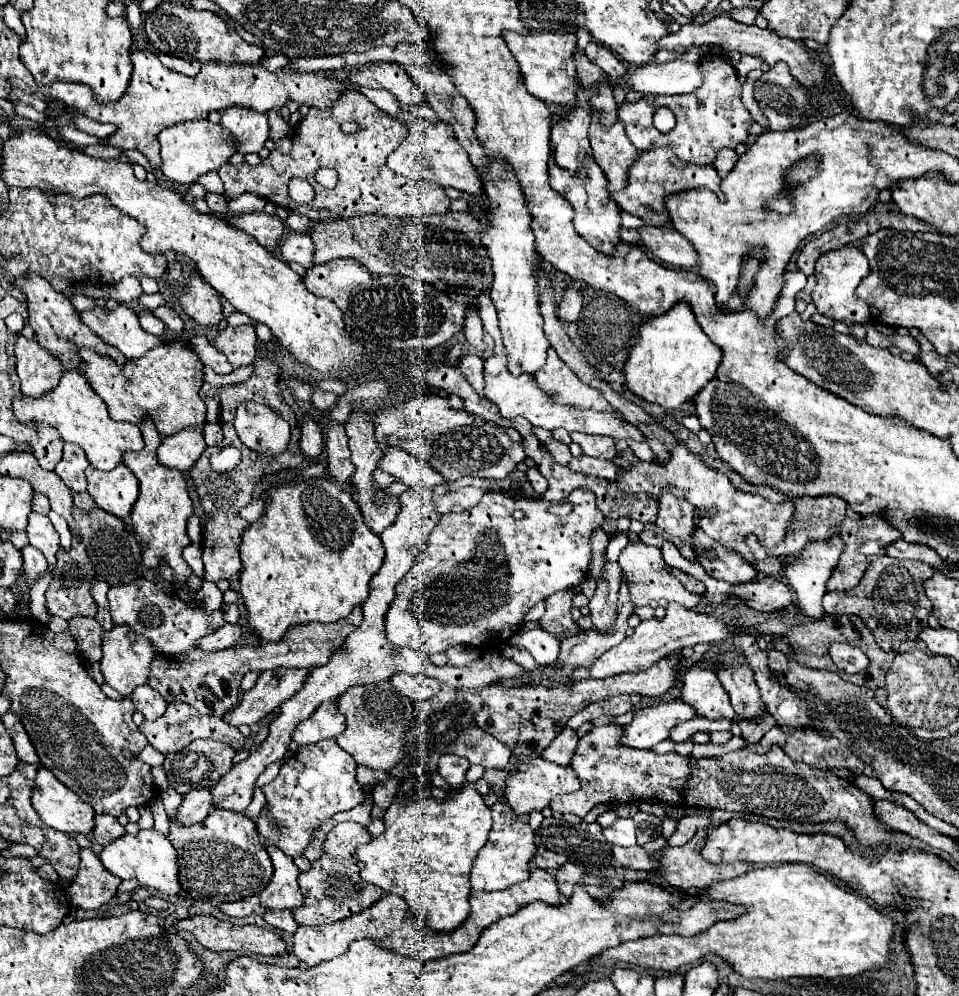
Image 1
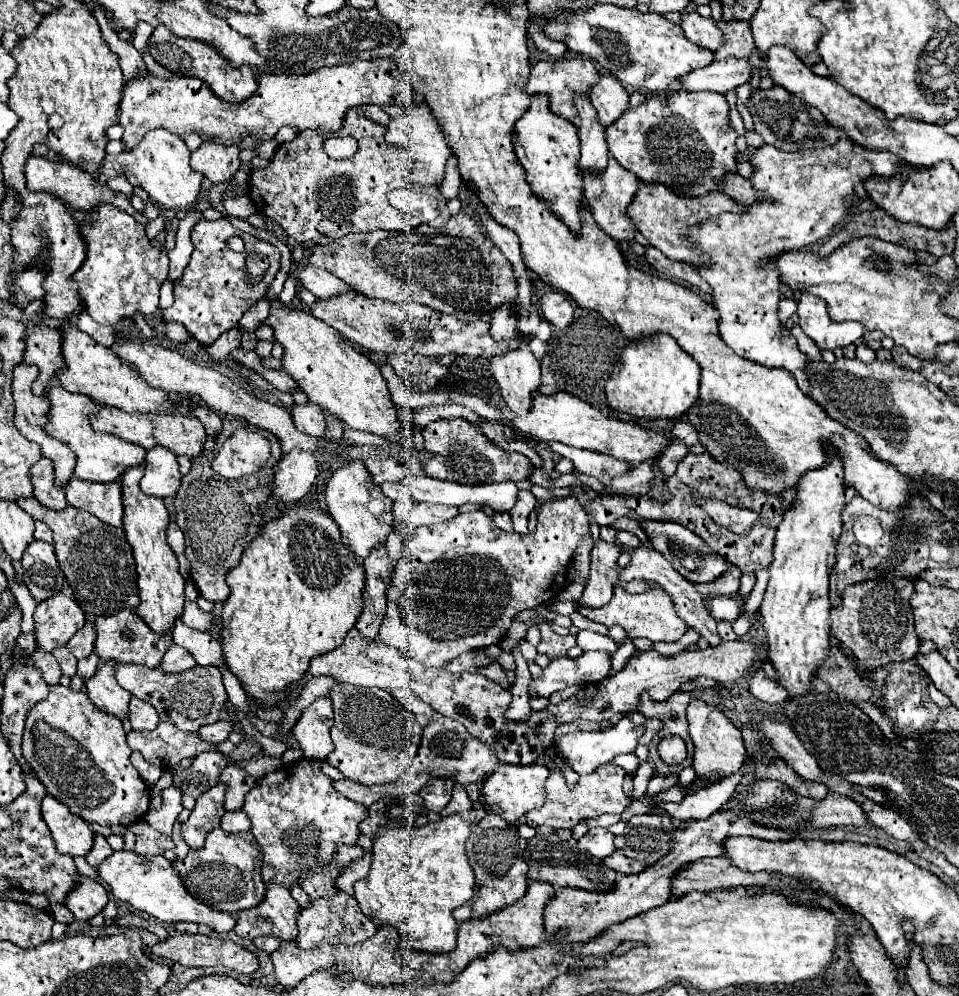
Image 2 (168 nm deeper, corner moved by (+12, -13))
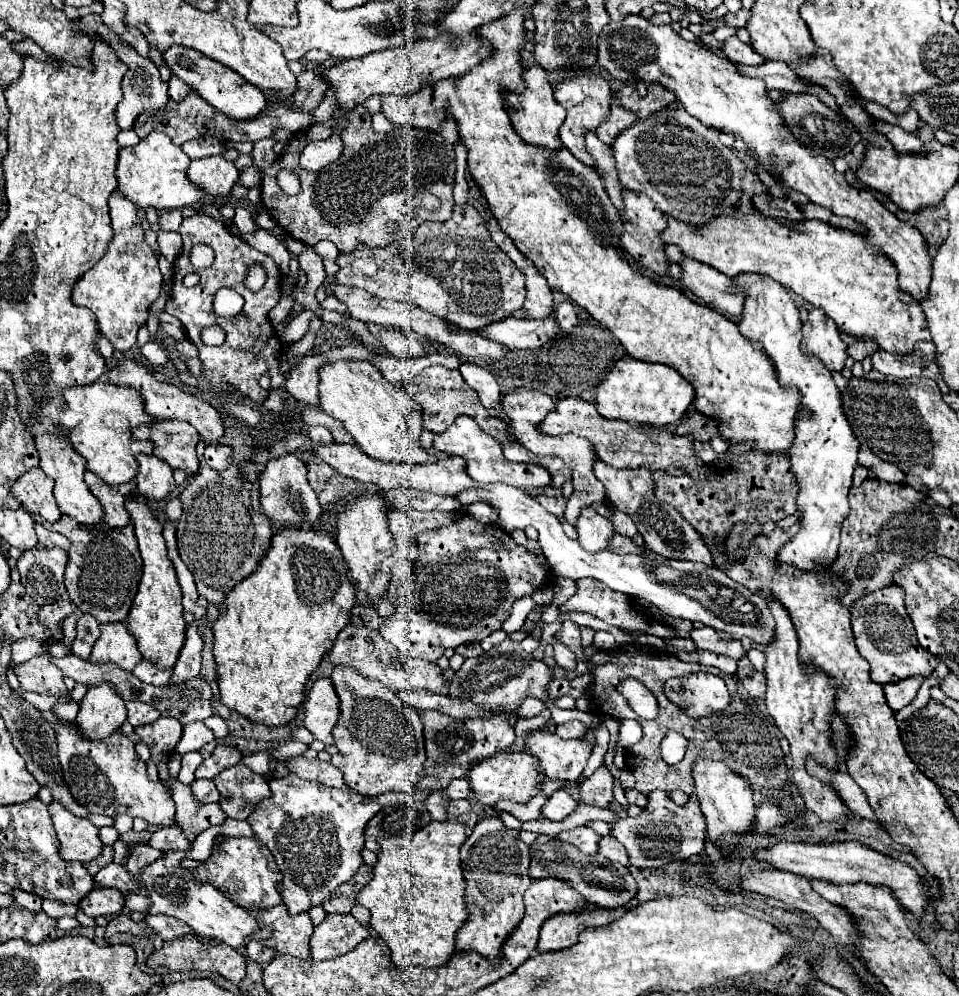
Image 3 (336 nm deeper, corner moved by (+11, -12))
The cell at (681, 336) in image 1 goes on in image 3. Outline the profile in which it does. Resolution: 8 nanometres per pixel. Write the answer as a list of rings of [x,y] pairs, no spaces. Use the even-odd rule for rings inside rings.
[[[629,355],[621,357],[613,365],[609,375],[603,379],[603,383],[597,387],[597,411],[607,419],[619,417],[633,425],[671,425],[685,415],[693,399],[693,385],[685,377],[681,377],[681,373],[677,373],[673,367],[639,361]]]

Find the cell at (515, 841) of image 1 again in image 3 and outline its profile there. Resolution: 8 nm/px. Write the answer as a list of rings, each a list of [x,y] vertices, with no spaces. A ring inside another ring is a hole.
[[[483,817],[461,847],[461,867],[467,883],[465,907],[469,919],[457,931],[457,949],[479,951],[497,963],[501,959],[501,943],[525,913],[523,893],[531,885],[527,875],[529,845],[521,841],[519,831],[507,829],[499,817]]]

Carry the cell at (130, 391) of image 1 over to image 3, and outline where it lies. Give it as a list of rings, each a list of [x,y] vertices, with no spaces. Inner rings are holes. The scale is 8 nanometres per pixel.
[[[157,421],[131,429],[133,439],[153,441],[159,459],[165,459],[173,469],[181,467],[187,475],[195,475],[199,469],[199,461],[195,455],[195,447],[201,441],[197,429],[185,421]]]

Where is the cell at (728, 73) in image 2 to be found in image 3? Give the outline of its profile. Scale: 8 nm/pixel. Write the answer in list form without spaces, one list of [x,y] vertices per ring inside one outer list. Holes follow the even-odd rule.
[[[765,61],[755,67],[737,63],[737,71],[741,75],[761,79],[767,89],[779,89],[787,93],[805,93],[805,87],[801,87],[801,83],[797,81],[795,71],[791,71],[791,67],[783,61]]]

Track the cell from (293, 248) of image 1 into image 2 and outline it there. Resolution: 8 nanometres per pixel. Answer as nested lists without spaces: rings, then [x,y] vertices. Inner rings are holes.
[[[312,264],[298,266],[296,274],[298,274],[298,280],[302,282],[302,286],[306,290],[310,290],[314,296],[324,298],[324,300],[352,292],[352,286],[348,286],[346,282],[338,280],[334,274],[322,270],[322,268],[316,268]]]

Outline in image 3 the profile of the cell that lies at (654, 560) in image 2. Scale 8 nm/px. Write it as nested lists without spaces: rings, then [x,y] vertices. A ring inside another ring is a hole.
[[[615,535],[615,539],[611,539],[609,551],[613,551],[613,553],[623,553],[623,555],[627,555],[627,553],[645,555],[645,549],[643,549],[643,547],[637,547],[637,545],[633,543],[633,539],[623,537],[623,535]]]

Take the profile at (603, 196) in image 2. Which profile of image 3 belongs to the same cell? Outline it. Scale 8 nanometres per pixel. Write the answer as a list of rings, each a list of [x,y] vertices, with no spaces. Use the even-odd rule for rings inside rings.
[[[623,189],[623,203],[625,207],[619,211],[621,215],[621,221],[623,221],[623,233],[621,233],[621,247],[635,259],[639,261],[643,267],[659,273],[659,275],[665,275],[667,269],[665,269],[665,263],[667,263],[667,257],[665,257],[665,251],[663,251],[663,243],[659,239],[659,233],[661,229],[665,229],[667,221],[665,221],[665,215],[655,209],[655,203],[651,199],[647,199],[647,195],[641,195],[641,193],[635,193],[635,191],[629,191],[629,189]]]

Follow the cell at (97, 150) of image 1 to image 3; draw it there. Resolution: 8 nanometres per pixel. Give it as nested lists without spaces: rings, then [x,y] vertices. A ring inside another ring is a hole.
[[[151,131],[145,139],[139,141],[135,147],[123,147],[119,151],[117,161],[117,189],[129,197],[135,205],[147,209],[155,207],[159,211],[163,209],[181,209],[187,205],[197,205],[207,197],[207,193],[199,187],[195,187],[187,177],[189,157],[183,153],[181,147],[177,147],[167,135],[161,135],[159,131]]]

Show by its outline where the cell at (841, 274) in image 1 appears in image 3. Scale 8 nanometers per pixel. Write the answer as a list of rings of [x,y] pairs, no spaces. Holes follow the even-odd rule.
[[[813,307],[803,323],[801,347],[819,357],[831,371],[841,371],[845,367],[847,343],[841,339],[841,331],[833,319],[829,319],[819,307]]]

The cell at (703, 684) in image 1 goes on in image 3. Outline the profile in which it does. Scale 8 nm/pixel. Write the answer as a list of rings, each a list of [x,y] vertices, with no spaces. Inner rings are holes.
[[[705,757],[695,759],[691,775],[693,775],[693,785],[695,785],[695,795],[707,819],[707,839],[709,841],[715,841],[721,835],[745,833],[751,827],[757,801],[755,801],[751,783],[743,775],[735,773],[727,763],[709,761]]]

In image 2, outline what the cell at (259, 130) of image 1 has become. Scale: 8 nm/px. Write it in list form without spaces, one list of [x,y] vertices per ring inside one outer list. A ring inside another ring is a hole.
[[[204,142],[198,150],[192,152],[190,166],[204,174],[212,184],[230,182],[240,168],[238,154],[238,146],[226,146],[224,150],[218,150],[216,142]]]

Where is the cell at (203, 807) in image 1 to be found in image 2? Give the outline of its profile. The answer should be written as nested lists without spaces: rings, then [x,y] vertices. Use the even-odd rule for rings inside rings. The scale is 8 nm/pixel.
[[[138,820],[136,824],[132,824],[130,828],[136,834],[136,854],[144,854],[144,856],[156,856],[162,854],[166,850],[174,848],[174,842],[170,836],[162,836],[160,832],[156,832],[150,824]]]

